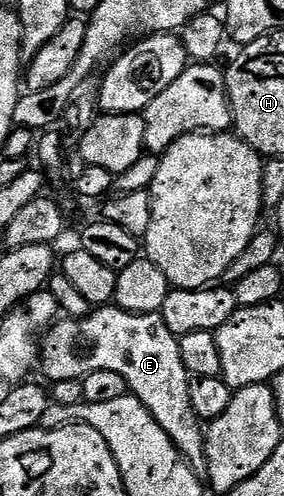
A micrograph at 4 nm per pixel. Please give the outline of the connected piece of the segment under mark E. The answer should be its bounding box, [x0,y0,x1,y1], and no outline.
[42,305,206,476]

